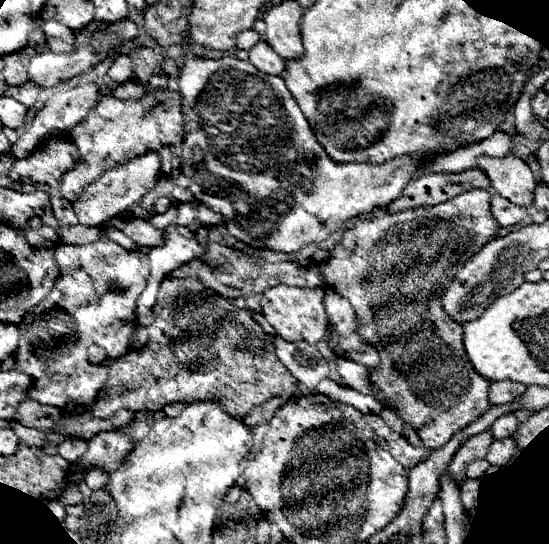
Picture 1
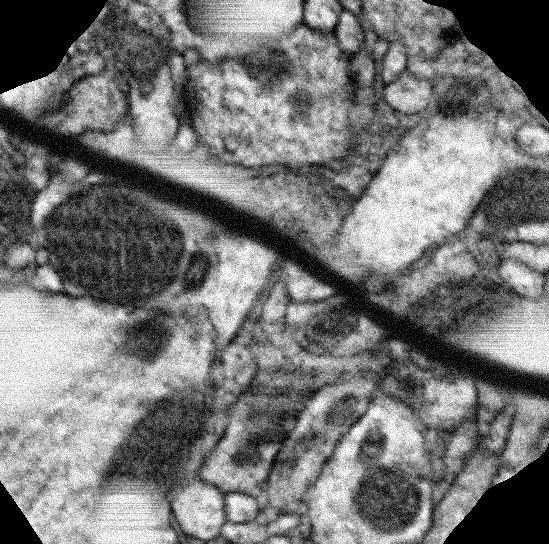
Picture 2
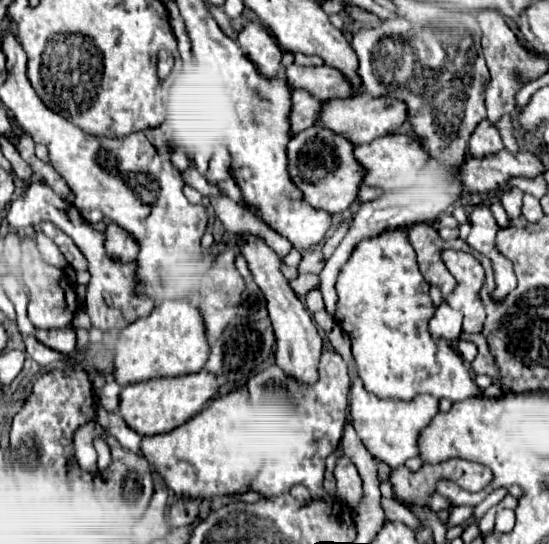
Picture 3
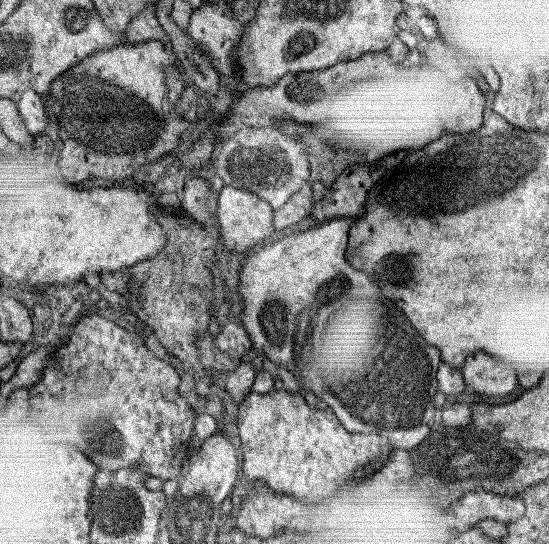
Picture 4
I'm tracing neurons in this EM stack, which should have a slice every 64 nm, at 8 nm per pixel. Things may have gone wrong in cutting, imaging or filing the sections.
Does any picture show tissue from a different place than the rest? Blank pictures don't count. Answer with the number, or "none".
3

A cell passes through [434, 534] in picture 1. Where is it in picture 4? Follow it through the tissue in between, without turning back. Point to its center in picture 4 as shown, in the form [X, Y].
[145, 27]

